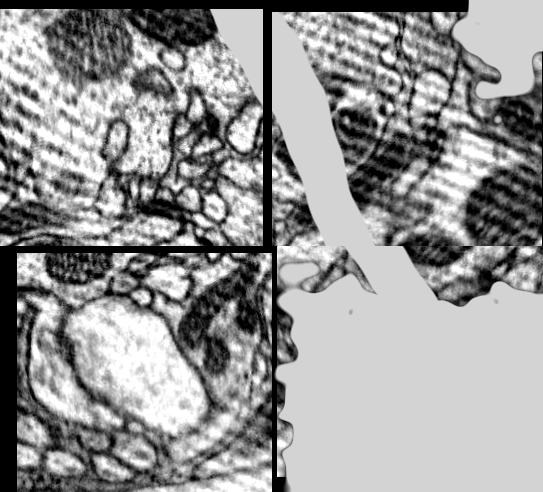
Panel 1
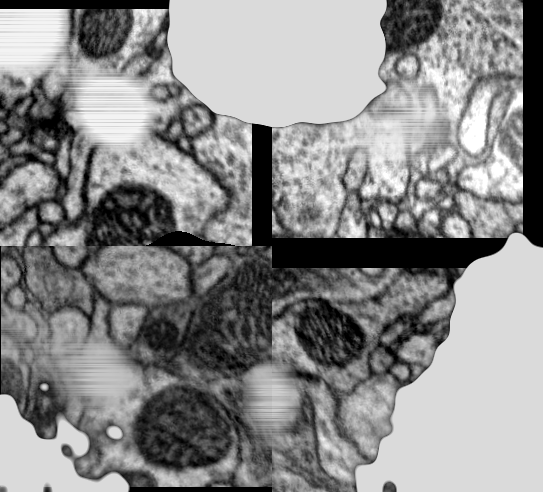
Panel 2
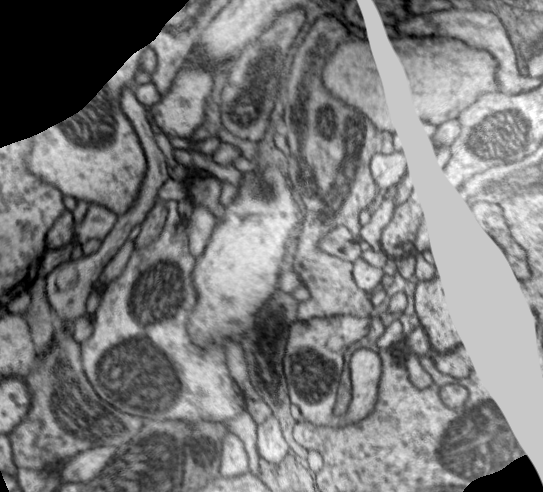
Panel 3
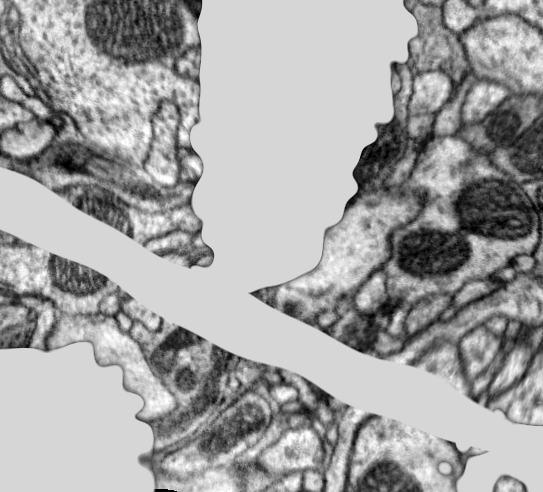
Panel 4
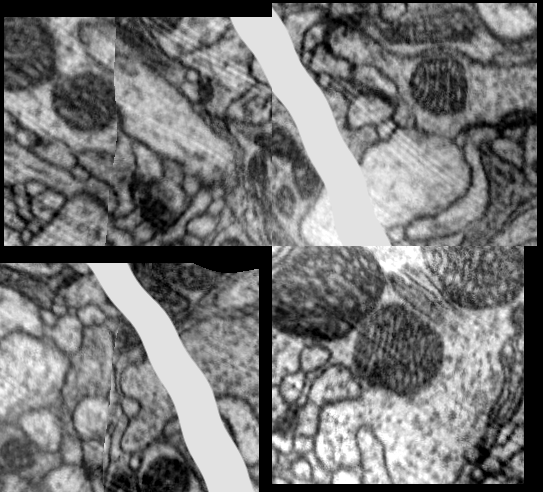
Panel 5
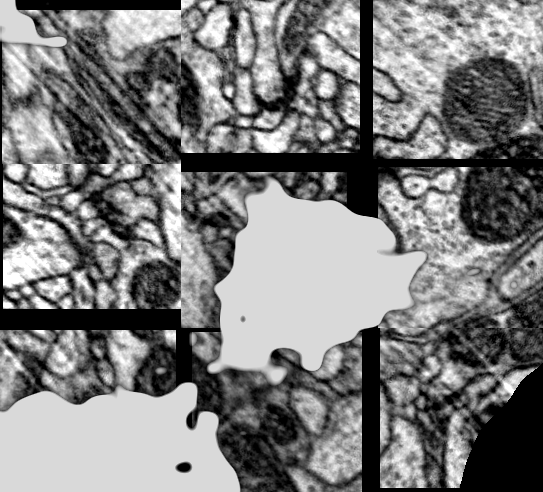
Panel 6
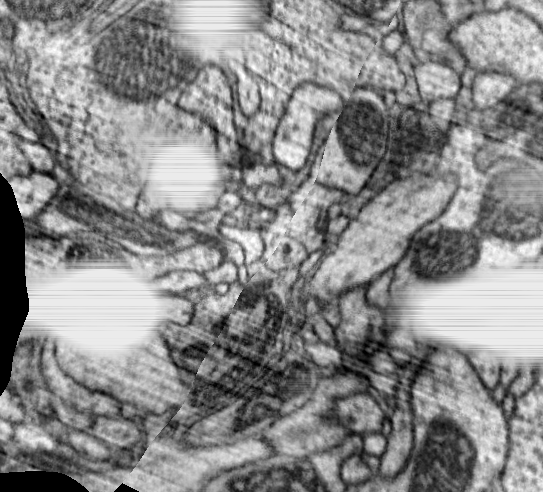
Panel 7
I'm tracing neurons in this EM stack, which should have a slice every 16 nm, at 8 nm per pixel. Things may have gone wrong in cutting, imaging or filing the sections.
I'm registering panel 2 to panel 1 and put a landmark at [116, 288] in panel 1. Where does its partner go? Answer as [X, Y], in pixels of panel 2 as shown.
[377, 367]

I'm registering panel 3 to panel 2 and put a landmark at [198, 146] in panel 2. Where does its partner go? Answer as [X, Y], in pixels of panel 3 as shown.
[59, 206]

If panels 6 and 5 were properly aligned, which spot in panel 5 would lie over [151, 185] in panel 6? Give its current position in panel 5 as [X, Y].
[196, 174]

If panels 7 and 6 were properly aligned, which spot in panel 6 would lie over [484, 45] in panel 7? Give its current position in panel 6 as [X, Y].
[356, 415]

